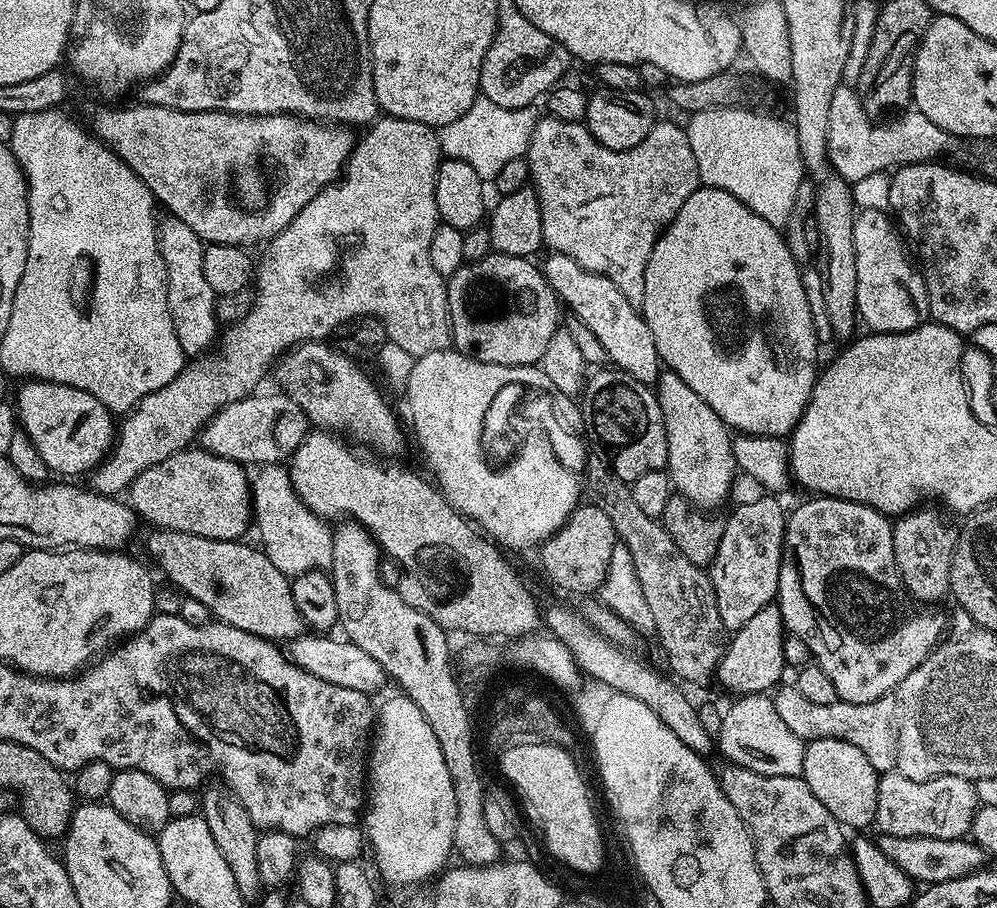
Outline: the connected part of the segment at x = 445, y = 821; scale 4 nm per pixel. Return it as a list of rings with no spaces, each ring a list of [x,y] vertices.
[[[395,695],[381,708],[379,705],[374,716],[374,739],[366,760],[368,805],[362,816],[362,831],[386,883],[420,884],[445,871],[448,855],[453,855],[454,782],[450,782],[442,746],[438,746],[426,714],[410,697]]]

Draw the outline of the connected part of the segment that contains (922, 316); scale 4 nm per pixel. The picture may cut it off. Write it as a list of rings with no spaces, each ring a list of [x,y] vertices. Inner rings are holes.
[[[862,210],[858,218],[860,283],[857,313],[872,332],[902,333],[929,319],[929,298],[923,271],[908,254],[899,227],[887,211]]]

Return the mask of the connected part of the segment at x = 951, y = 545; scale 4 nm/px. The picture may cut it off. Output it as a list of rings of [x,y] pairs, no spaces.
[[[920,506],[905,512],[893,523],[894,562],[900,571],[902,582],[915,600],[929,602],[949,595],[952,583],[952,556],[956,552],[957,529],[951,528],[932,506]]]

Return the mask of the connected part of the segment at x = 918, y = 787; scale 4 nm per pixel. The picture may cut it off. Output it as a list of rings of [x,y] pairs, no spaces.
[[[889,772],[887,774],[881,775],[880,777],[880,786],[878,788],[878,810],[876,811],[876,819],[874,821],[875,827],[880,827],[879,830],[885,836],[925,836],[926,838],[946,838],[947,840],[958,840],[964,837],[967,837],[969,833],[972,831],[972,823],[976,821],[976,810],[978,807],[978,797],[976,794],[976,785],[971,780],[967,780],[966,778],[958,778],[957,776],[939,776],[938,778],[934,778],[933,780],[911,780],[910,778],[902,778],[902,774],[894,774],[893,772]]]

